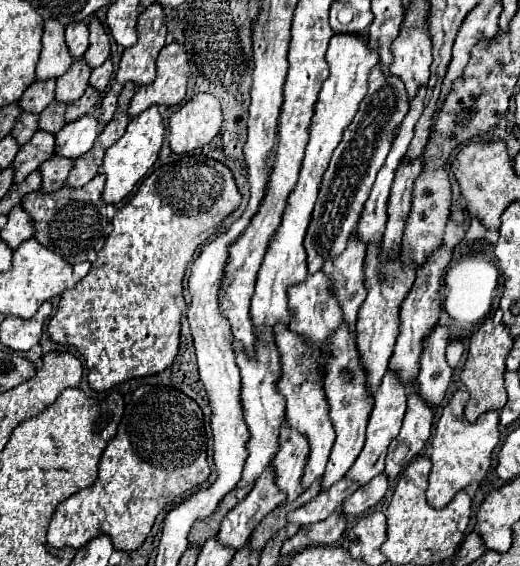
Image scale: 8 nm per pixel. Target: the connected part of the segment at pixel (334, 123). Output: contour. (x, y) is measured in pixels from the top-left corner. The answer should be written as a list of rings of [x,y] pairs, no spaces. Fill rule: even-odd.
[[[333,35],[327,51],[327,63],[329,63],[329,77],[323,83],[323,89],[319,93],[315,115],[311,121],[311,139],[307,143],[303,167],[299,171],[299,181],[291,195],[287,197],[287,207],[283,211],[283,223],[279,225],[279,231],[271,237],[271,247],[267,247],[267,255],[263,257],[263,263],[259,267],[255,293],[251,297],[251,321],[257,329],[263,325],[275,327],[275,323],[289,323],[291,313],[287,309],[287,287],[295,283],[303,283],[307,277],[307,255],[303,247],[303,239],[311,221],[311,211],[315,207],[315,199],[319,193],[319,183],[329,167],[329,159],[335,151],[335,147],[341,141],[343,131],[353,121],[359,103],[367,95],[367,77],[371,67],[379,63],[379,55],[371,53],[367,49],[367,41],[359,35]]]

